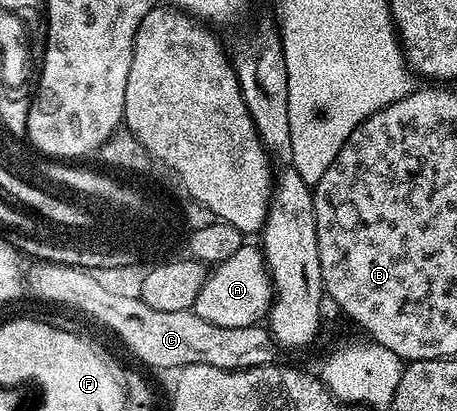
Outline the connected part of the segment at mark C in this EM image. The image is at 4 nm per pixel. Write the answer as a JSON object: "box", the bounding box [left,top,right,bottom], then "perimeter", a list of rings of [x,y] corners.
{"box":[25,261,277,371],"perimeter":[[[36,261],[35,266],[27,270],[25,286],[32,294],[47,302],[71,306],[91,316],[95,321],[103,324],[115,332],[122,342],[145,364],[153,368],[173,368],[179,370],[187,365],[209,365],[216,369],[227,369],[237,371],[239,369],[257,368],[260,365],[274,363],[277,356],[276,340],[269,333],[268,327],[252,324],[243,327],[217,326],[214,323],[206,322],[203,318],[187,311],[163,311],[154,310],[147,306],[138,295],[123,294],[115,290],[109,290],[99,279],[95,278],[92,271],[84,267],[68,266],[49,261]]]}

